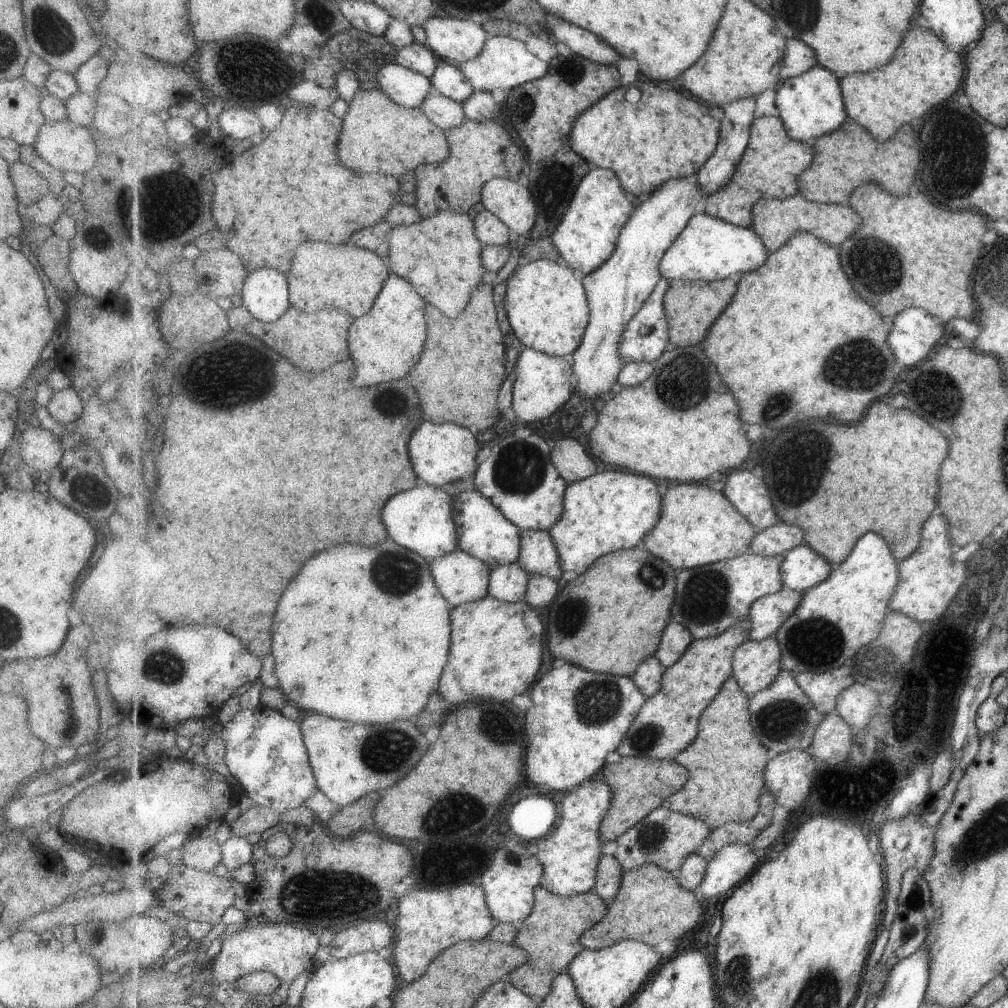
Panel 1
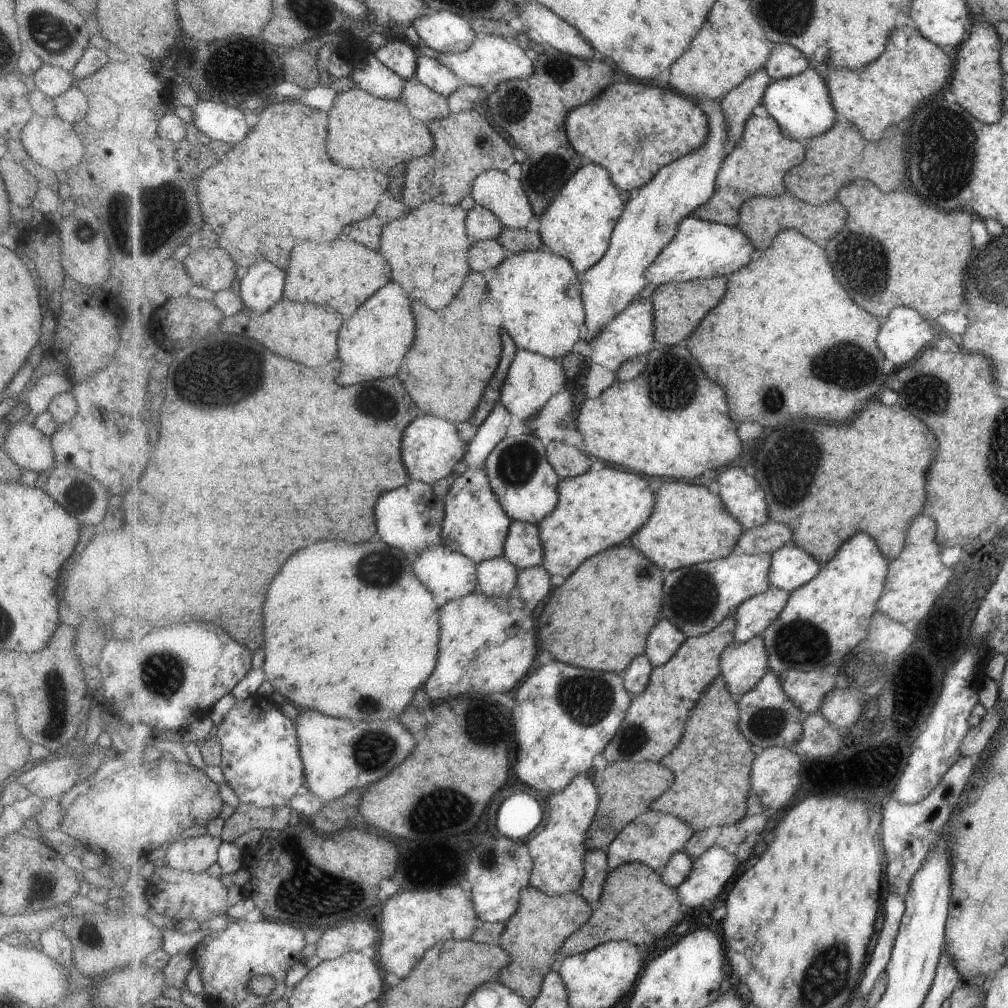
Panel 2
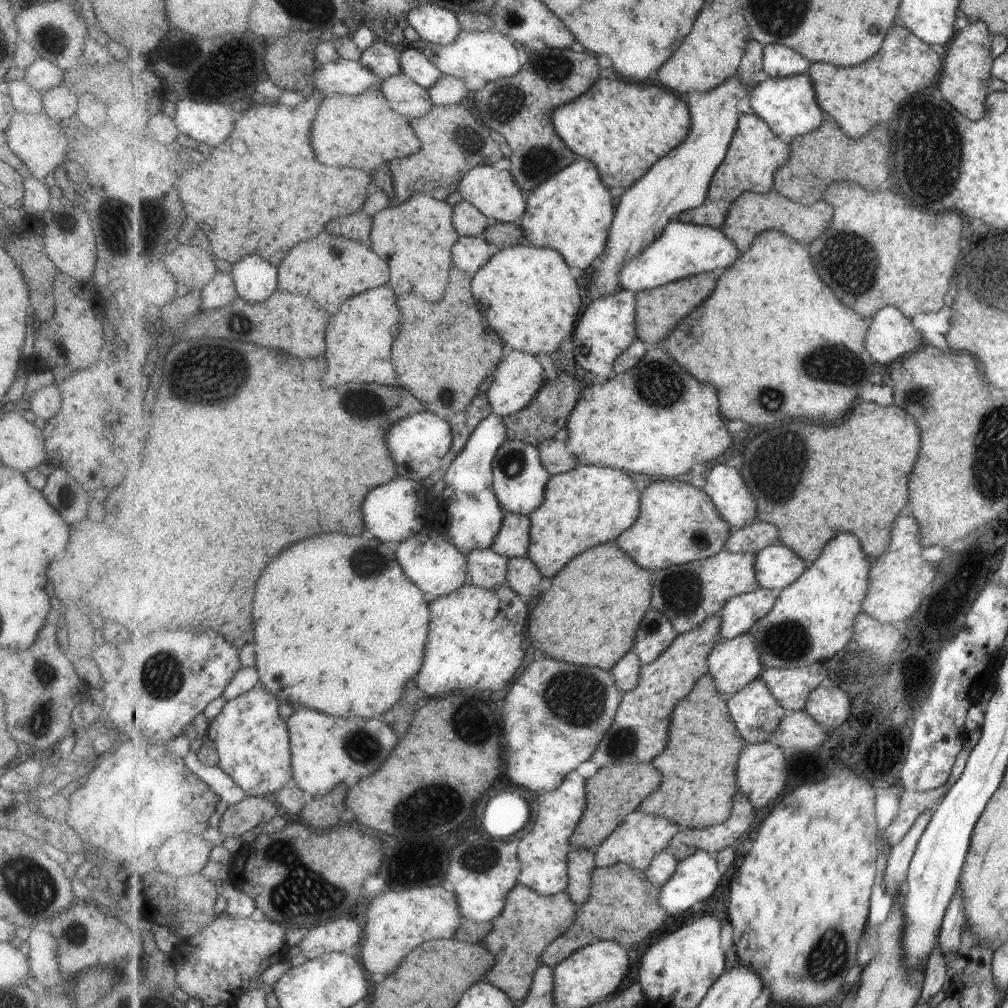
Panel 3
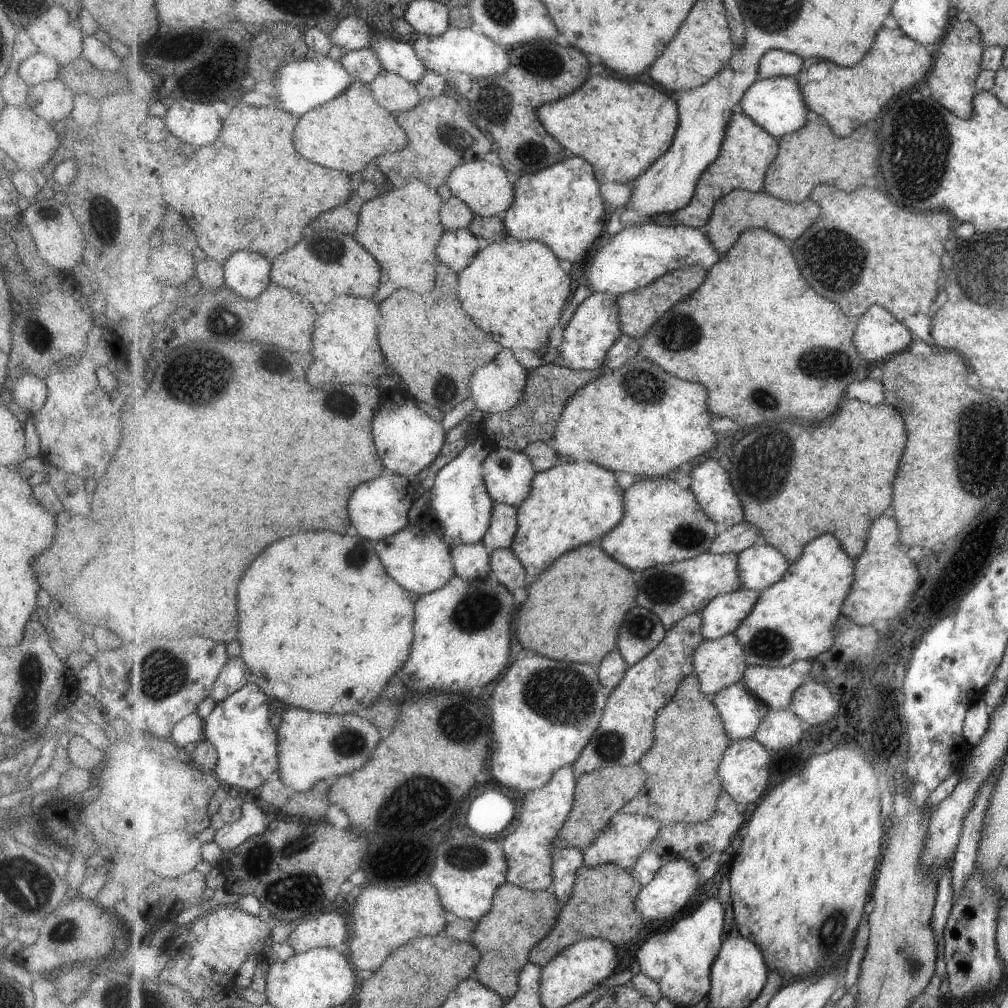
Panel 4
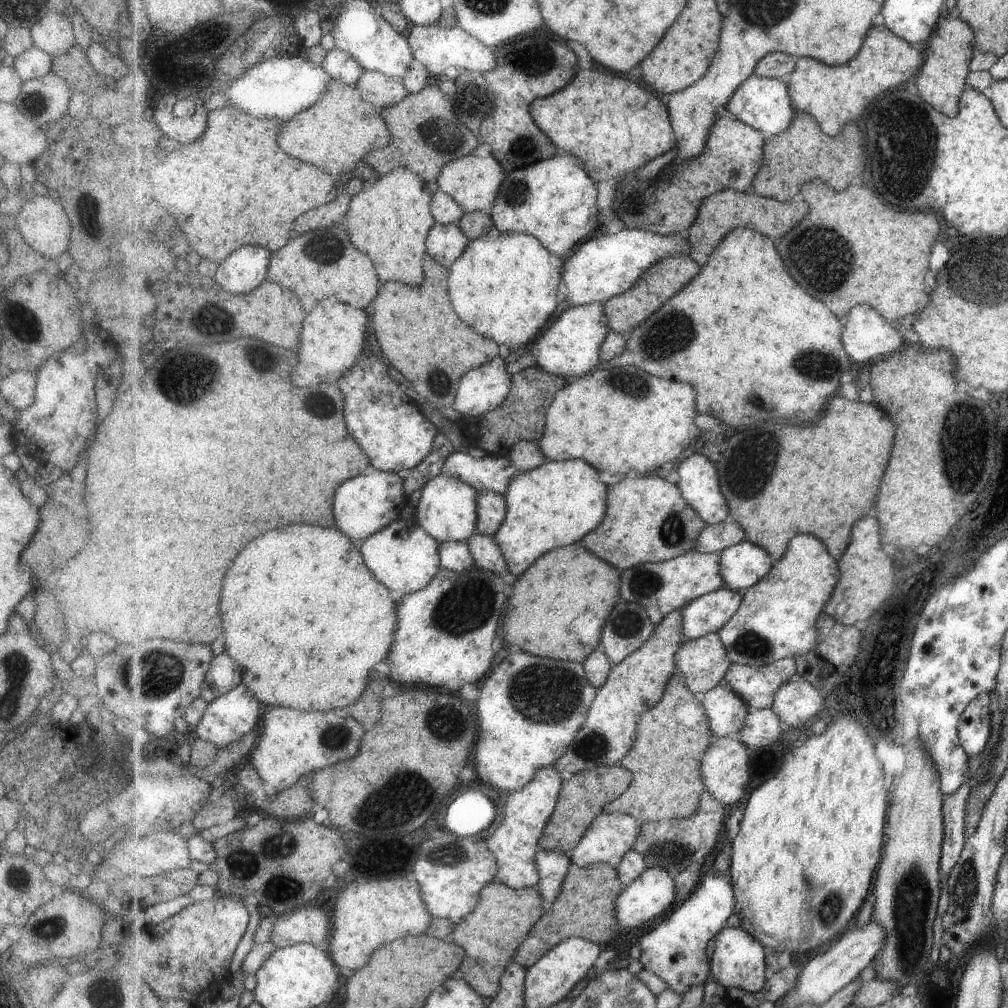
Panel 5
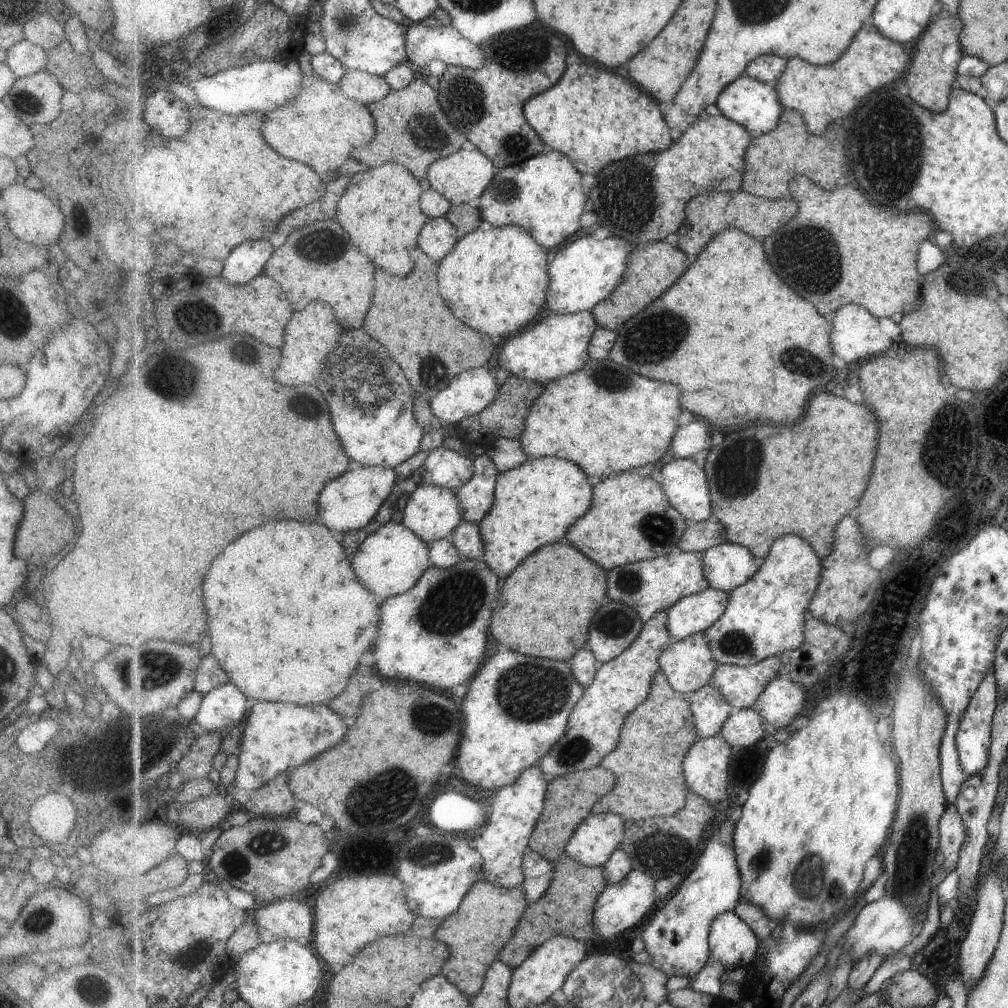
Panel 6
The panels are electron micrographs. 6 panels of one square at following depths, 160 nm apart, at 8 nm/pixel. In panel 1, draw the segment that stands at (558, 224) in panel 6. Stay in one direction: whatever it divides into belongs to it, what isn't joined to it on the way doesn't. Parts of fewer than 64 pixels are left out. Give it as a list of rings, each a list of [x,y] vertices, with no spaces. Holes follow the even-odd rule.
[[[594,167],[579,183],[566,215],[555,229],[551,240],[561,257],[573,270],[588,275],[602,267],[614,255],[619,237],[636,206],[627,198],[622,180],[614,170]]]

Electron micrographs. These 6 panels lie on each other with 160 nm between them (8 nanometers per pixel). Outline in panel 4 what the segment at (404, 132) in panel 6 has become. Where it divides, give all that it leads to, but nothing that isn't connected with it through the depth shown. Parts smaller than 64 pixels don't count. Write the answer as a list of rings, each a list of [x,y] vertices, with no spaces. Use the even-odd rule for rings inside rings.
[[[445,92],[438,97],[422,97],[415,108],[396,116],[410,142],[401,152],[387,153],[375,160],[385,172],[387,185],[393,188],[400,189],[407,181],[415,179],[425,181],[432,189],[439,188],[448,184],[455,168],[471,161],[483,161],[491,152],[491,140],[481,132],[479,124],[472,120],[466,104],[452,92]]]

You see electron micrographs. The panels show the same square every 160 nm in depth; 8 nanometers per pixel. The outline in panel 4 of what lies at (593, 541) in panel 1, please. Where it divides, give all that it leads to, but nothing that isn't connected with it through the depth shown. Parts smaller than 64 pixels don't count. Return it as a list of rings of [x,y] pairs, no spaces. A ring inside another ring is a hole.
[[[561,462],[549,470],[538,472],[532,485],[534,488],[531,494],[518,508],[518,534],[515,535],[511,548],[523,561],[529,576],[539,576],[541,572],[545,572],[565,552],[579,548],[581,544],[589,544],[597,538],[603,538],[622,522],[621,518],[626,512],[625,490],[619,486],[617,474],[593,462]]]

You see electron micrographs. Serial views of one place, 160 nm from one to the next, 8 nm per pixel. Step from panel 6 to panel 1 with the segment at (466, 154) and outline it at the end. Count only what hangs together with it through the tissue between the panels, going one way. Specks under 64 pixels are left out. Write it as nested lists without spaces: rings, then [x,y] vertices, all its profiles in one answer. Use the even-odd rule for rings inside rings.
[[[497,177],[483,187],[482,203],[494,212],[515,236],[529,234],[538,222],[538,204],[529,186]]]

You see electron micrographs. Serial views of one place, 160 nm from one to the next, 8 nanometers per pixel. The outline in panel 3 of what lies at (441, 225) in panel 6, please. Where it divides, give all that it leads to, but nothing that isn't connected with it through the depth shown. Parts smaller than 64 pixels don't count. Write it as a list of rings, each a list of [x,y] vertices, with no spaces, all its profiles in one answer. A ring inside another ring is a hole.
[[[461,237],[452,249],[452,260],[463,272],[473,272],[473,276],[491,260],[497,247],[481,237]]]

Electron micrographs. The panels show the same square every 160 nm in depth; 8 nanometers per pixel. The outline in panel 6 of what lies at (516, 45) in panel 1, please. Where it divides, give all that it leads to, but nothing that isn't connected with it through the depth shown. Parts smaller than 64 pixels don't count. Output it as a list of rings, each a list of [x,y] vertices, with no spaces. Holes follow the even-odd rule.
[[[417,23],[413,25],[406,33],[406,49],[408,52],[409,62],[422,68],[425,68],[431,60],[440,60],[443,63],[458,67],[465,67],[469,72],[472,70],[482,69],[486,66],[485,46],[475,44],[463,36],[459,29],[451,25],[441,25],[431,27]]]

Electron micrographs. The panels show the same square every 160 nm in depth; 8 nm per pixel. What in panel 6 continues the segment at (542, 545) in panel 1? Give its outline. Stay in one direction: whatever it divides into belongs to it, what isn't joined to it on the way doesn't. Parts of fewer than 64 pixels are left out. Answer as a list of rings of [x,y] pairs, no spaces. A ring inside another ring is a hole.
[[[483,454],[476,458],[474,475],[457,490],[465,520],[479,524],[489,514],[494,507],[500,473],[489,455]]]

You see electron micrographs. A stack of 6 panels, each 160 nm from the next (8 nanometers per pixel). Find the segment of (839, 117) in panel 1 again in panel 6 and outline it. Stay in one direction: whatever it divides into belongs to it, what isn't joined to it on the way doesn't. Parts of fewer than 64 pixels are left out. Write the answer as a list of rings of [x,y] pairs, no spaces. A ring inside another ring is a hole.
[[[747,74],[741,75],[722,92],[717,106],[723,111],[723,115],[742,124],[754,136],[766,135],[777,128],[786,109],[780,101],[776,88]]]

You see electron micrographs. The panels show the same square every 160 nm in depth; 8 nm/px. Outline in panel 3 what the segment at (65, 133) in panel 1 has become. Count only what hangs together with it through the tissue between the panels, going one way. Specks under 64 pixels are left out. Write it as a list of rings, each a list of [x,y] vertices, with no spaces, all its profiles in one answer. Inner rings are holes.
[[[15,111],[11,115],[8,127],[3,131],[7,144],[13,154],[19,156],[23,164],[29,169],[34,179],[43,183],[43,178],[53,172],[57,165],[66,160],[68,153],[68,138],[64,130],[59,127],[59,122],[50,119],[43,113],[26,113]]]

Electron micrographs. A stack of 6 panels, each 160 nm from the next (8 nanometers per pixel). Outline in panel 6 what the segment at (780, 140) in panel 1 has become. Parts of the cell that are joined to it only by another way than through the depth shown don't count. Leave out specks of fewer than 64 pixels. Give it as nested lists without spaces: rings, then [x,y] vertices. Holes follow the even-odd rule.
[[[705,114],[691,122],[691,128],[666,151],[633,156],[631,160],[620,160],[619,164],[611,164],[611,168],[607,168],[607,172],[599,176],[599,184],[591,190],[591,202],[586,204],[584,214],[597,216],[597,232],[601,230],[601,226],[607,226],[615,232],[615,236],[623,237],[633,245],[653,240],[663,241],[665,236],[669,236],[671,232],[677,233],[682,227],[686,219],[686,206],[697,195],[742,189],[746,152],[750,148],[754,134],[725,115],[711,117]]]

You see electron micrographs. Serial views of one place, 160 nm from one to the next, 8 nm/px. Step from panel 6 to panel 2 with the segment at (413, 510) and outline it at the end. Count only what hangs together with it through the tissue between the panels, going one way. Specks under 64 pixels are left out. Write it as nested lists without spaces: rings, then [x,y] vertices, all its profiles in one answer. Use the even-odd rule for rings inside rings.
[[[499,400],[491,414],[478,429],[476,437],[469,442],[458,476],[445,496],[444,544],[457,552],[462,552],[476,563],[504,556],[510,528],[515,521],[505,512],[498,496],[493,492],[486,471],[486,460],[491,451],[506,438],[505,436],[509,432],[507,428],[511,426],[511,422],[515,418],[506,404]]]

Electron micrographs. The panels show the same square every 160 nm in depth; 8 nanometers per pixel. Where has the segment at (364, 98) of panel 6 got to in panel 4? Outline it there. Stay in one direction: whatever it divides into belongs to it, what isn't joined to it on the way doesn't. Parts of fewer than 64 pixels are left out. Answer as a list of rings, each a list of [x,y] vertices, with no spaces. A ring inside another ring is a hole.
[[[384,70],[371,86],[379,104],[394,114],[415,108],[422,99],[416,83],[396,72]]]

